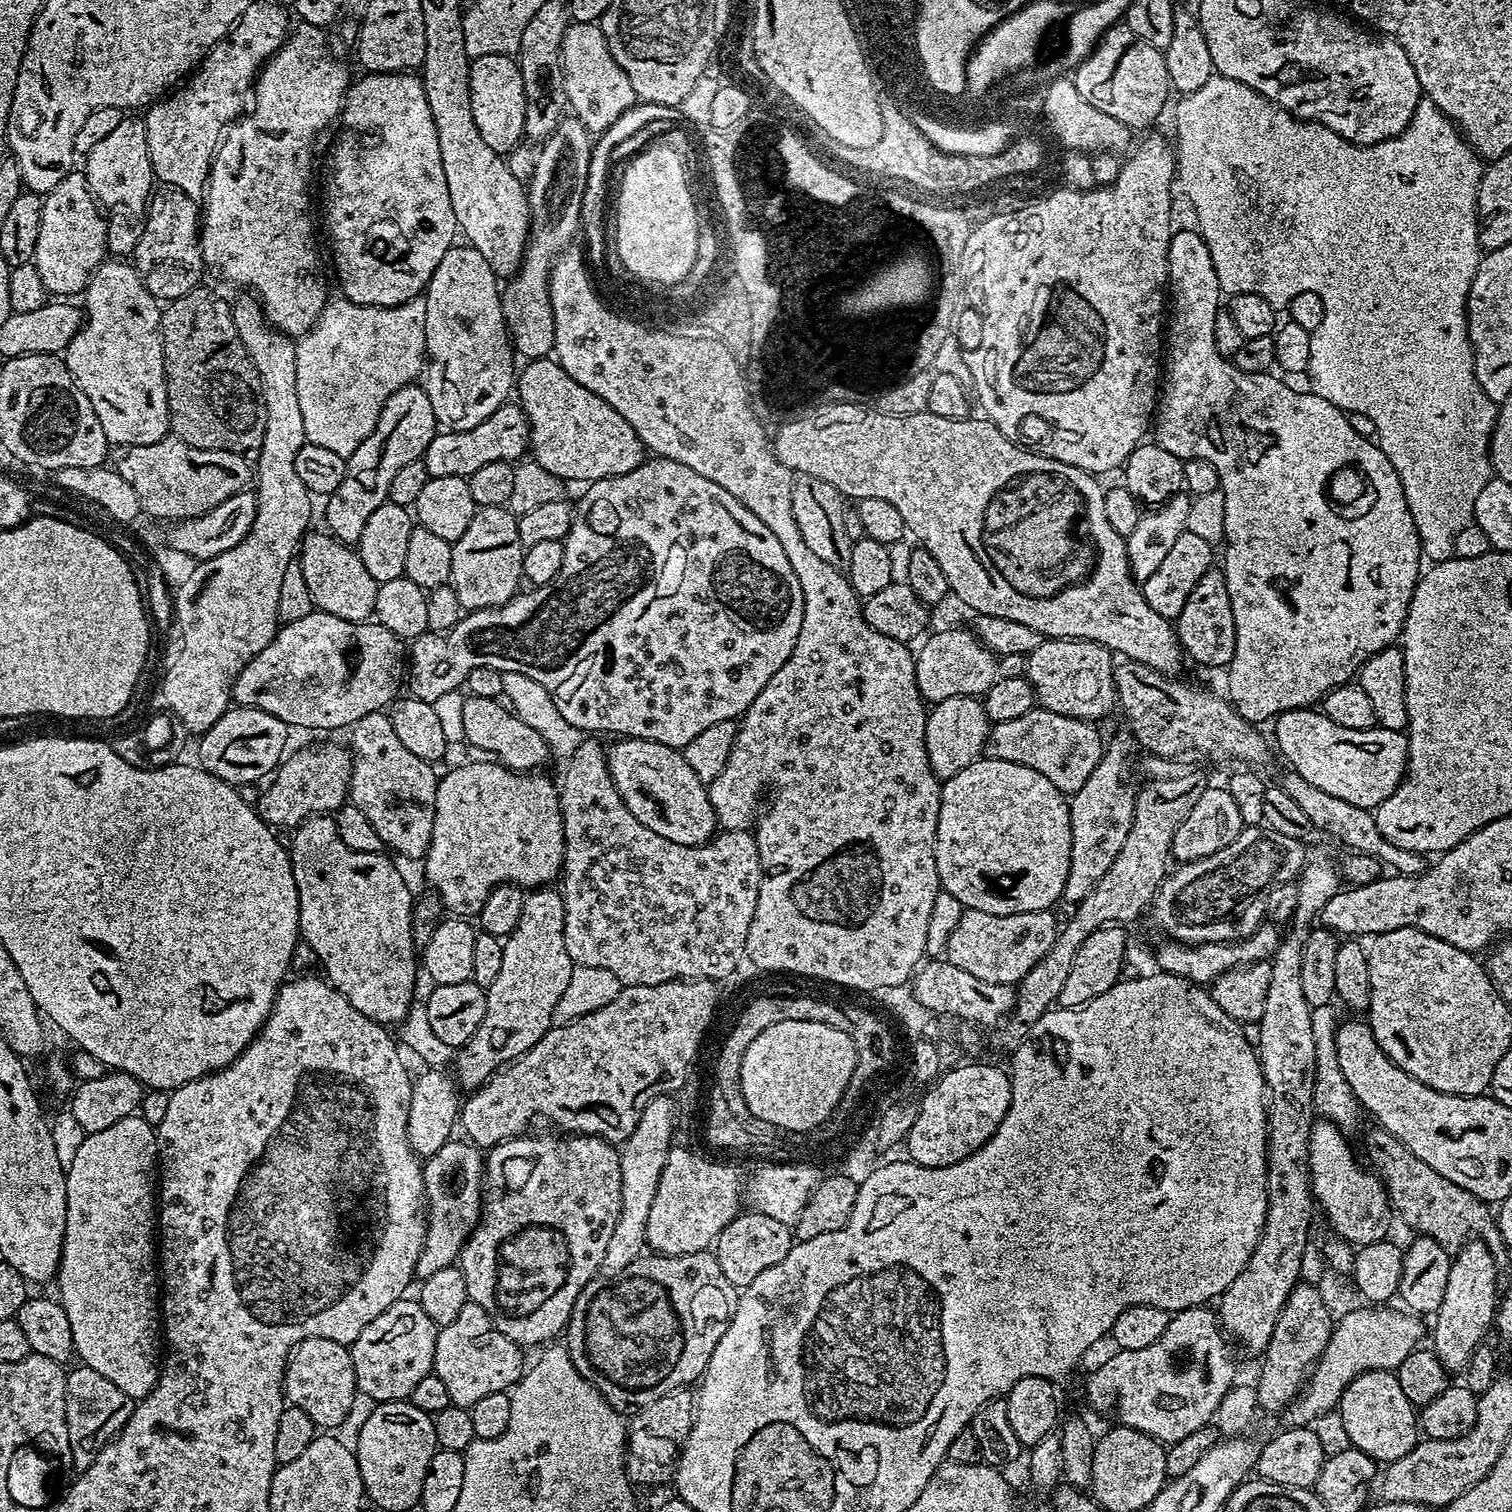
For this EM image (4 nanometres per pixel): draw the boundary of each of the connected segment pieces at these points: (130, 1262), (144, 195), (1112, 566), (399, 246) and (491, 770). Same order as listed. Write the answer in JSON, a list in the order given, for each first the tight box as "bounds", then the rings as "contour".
[{"bounds":[54,1114,162,1402],"contour":[[[138,1114],[122,1118],[122,1122],[114,1122],[114,1126],[106,1130],[87,1133],[78,1155],[66,1170],[66,1234],[60,1267],[56,1269],[54,1280],[61,1288],[60,1305],[66,1310],[66,1318],[70,1318],[70,1334],[74,1334],[75,1355],[80,1356],[79,1363],[90,1370],[98,1370],[98,1374],[110,1378],[122,1394],[126,1394],[133,1402],[147,1398],[160,1381],[162,1367],[162,1288],[158,1283],[158,1149],[156,1146],[156,1128],[148,1124]]]},{"bounds":[82,118,154,214],"contour":[[[125,118],[118,122],[117,128],[104,141],[96,143],[94,150],[83,157],[82,164],[88,188],[97,204],[124,214],[140,214],[147,209],[154,191],[154,177],[143,119]]]},{"bounds":[774,403,1182,674],"contour":[[[863,403],[859,404],[822,404],[813,407],[811,410],[805,411],[803,414],[797,415],[795,418],[788,418],[783,421],[784,424],[777,430],[776,436],[774,432],[774,451],[779,460],[786,467],[795,470],[802,475],[813,475],[815,478],[822,478],[825,482],[837,488],[845,498],[851,498],[853,501],[859,502],[866,498],[883,498],[886,502],[891,502],[898,509],[898,514],[902,514],[905,529],[910,533],[911,539],[915,541],[919,547],[926,549],[930,554],[934,554],[934,562],[938,562],[938,566],[942,566],[942,574],[946,574],[946,582],[953,597],[957,596],[962,603],[968,608],[973,608],[976,616],[993,616],[994,618],[1010,618],[1010,622],[1022,622],[1022,626],[1030,626],[1030,630],[1038,630],[1041,638],[1051,638],[1061,640],[1062,638],[1070,638],[1071,640],[1089,640],[1090,642],[1098,642],[1102,646],[1106,646],[1117,657],[1125,660],[1136,660],[1139,664],[1150,666],[1154,670],[1165,674],[1179,673],[1180,660],[1182,661],[1182,649],[1180,639],[1176,636],[1176,630],[1173,621],[1162,618],[1162,614],[1158,614],[1152,607],[1150,602],[1146,602],[1141,585],[1132,576],[1132,571],[1128,565],[1128,545],[1125,537],[1118,534],[1118,530],[1114,530],[1114,526],[1110,526],[1110,521],[1106,518],[1106,498],[1104,497],[1105,485],[1099,484],[1097,477],[1091,472],[1083,472],[1078,466],[1070,466],[1066,462],[1058,462],[1049,456],[1039,456],[1037,452],[1029,452],[1028,449],[1020,447],[1018,444],[1012,443],[1003,436],[999,430],[992,425],[991,420],[987,418],[969,418],[966,420],[955,420],[954,418],[938,418],[938,414],[933,412],[919,412],[913,416],[887,416],[875,410],[869,410]]]},{"bounds":[324,72,458,308],"contour":[[[370,72],[361,77],[361,80],[353,79],[349,83],[348,92],[344,95],[344,106],[338,117],[338,124],[341,124],[340,137],[337,138],[336,145],[332,148],[332,169],[328,172],[328,189],[324,192],[324,224],[328,227],[328,240],[332,243],[332,260],[336,263],[336,276],[340,279],[341,290],[344,291],[341,292],[343,299],[348,300],[351,304],[365,304],[368,308],[393,308],[399,304],[405,304],[407,300],[415,300],[423,293],[434,270],[438,270],[438,262],[442,262],[442,258],[453,248],[455,240],[452,239],[458,236],[458,229],[454,206],[450,206],[450,186],[446,186],[446,174],[442,174],[442,150],[438,150],[438,130],[434,130],[434,114],[430,114],[430,104],[426,102],[423,79],[412,72]]]},{"bounds":[424,760,565,918],"contour":[[[485,760],[486,762],[470,762],[462,766],[452,769],[450,772],[441,775],[437,781],[435,792],[435,820],[434,831],[431,835],[431,844],[424,859],[426,866],[426,878],[435,895],[437,895],[444,903],[447,911],[455,915],[468,918],[479,915],[482,906],[485,904],[486,898],[500,884],[519,884],[528,890],[545,887],[555,877],[559,877],[563,869],[564,852],[565,852],[565,834],[562,826],[562,814],[560,813],[560,794],[557,785],[550,779],[534,772],[517,773],[512,769],[505,767],[503,764],[494,760]]]}]

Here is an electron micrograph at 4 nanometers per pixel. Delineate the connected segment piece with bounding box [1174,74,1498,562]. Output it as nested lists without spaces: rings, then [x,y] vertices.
[[[1213,74],[1206,86],[1187,93],[1181,100],[1184,101],[1176,108],[1176,175],[1179,187],[1180,184],[1184,187],[1185,198],[1196,211],[1195,227],[1210,250],[1221,293],[1229,297],[1258,294],[1277,310],[1287,309],[1288,303],[1303,292],[1318,294],[1318,298],[1322,298],[1322,326],[1311,332],[1310,366],[1307,371],[1307,375],[1312,376],[1311,391],[1326,398],[1326,402],[1345,414],[1366,414],[1366,418],[1373,420],[1375,443],[1379,444],[1382,454],[1390,458],[1390,466],[1398,470],[1408,509],[1420,535],[1423,559],[1428,562],[1453,559],[1454,538],[1462,526],[1473,523],[1474,498],[1478,498],[1482,486],[1486,486],[1486,482],[1494,476],[1488,451],[1492,445],[1498,404],[1484,393],[1482,386],[1478,386],[1472,343],[1468,337],[1468,295],[1482,255],[1476,210],[1476,195],[1485,171],[1481,157],[1461,136],[1460,129],[1427,98],[1421,99],[1406,131],[1391,136],[1389,140],[1363,146],[1351,144],[1326,126],[1298,120],[1265,96],[1250,90],[1250,86],[1219,74]]]

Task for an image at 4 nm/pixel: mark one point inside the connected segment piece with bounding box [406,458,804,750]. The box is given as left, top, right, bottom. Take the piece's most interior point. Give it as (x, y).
(675, 605)

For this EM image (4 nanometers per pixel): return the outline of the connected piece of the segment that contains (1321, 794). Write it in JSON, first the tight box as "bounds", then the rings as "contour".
{"bounds":[1282,771,1430,876],"contour":[[[1285,771],[1282,786],[1298,806],[1302,806],[1305,814],[1310,814],[1310,822],[1315,831],[1329,832],[1336,840],[1341,840],[1353,853],[1361,852],[1379,860],[1385,869],[1391,870],[1397,876],[1420,876],[1428,869],[1430,860],[1423,852],[1402,850],[1402,846],[1394,846],[1394,842],[1380,833],[1375,815],[1369,809],[1350,806],[1350,802],[1342,802],[1342,798],[1334,798],[1334,794],[1326,794],[1326,790],[1318,790],[1306,782],[1298,773]]]}

